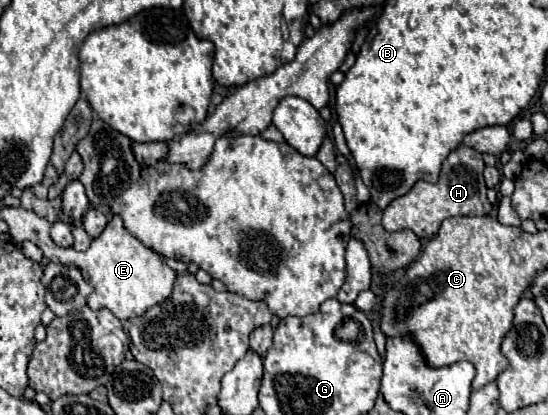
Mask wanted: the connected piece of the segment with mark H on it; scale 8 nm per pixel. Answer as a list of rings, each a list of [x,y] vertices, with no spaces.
[[[458,146],[442,164],[440,180],[436,184],[430,182],[416,182],[414,188],[396,198],[382,216],[382,226],[386,232],[400,232],[412,230],[420,240],[430,240],[436,236],[442,220],[452,216],[486,216],[492,210],[492,204],[486,198],[486,184],[484,184],[484,162],[482,154],[468,146]]]

